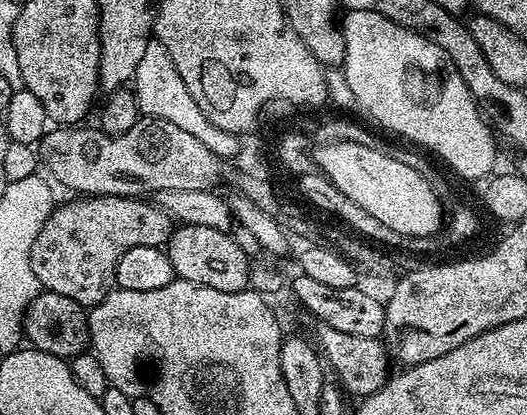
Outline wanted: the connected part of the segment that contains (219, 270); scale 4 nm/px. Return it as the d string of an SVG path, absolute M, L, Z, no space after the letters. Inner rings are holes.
M182 224L174 227L167 251L178 280L224 292L243 292L249 288L251 257L239 247L239 242L235 242L229 232L211 230L211 226Z

